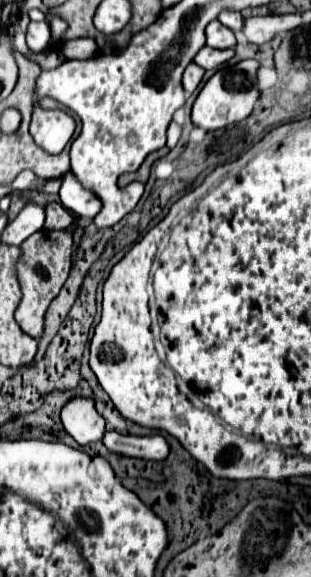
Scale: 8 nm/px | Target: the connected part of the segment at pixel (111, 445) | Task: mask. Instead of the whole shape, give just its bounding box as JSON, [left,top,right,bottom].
[103,431,169,461]

